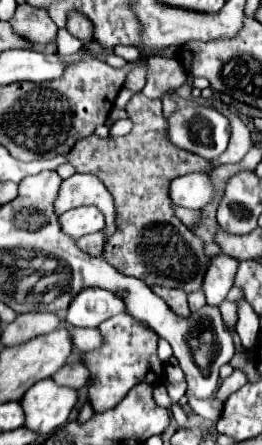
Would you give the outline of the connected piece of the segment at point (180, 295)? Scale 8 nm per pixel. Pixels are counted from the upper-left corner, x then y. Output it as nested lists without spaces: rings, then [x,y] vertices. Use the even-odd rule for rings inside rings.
[[[155,286],[151,288],[159,298],[163,298],[167,302],[167,306],[183,316],[183,318],[191,318],[191,310],[185,306],[185,292],[183,290],[171,290],[171,288],[161,288],[161,286]]]

